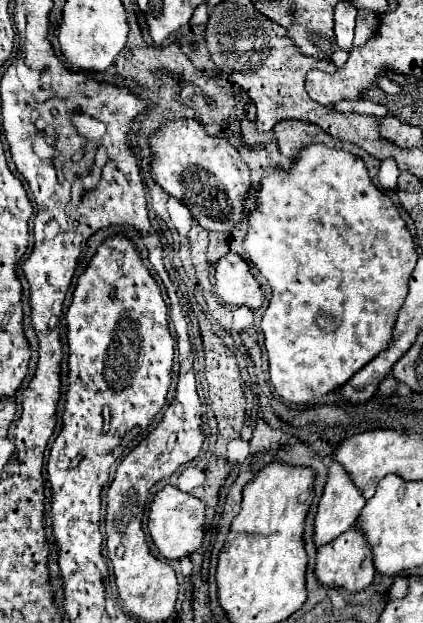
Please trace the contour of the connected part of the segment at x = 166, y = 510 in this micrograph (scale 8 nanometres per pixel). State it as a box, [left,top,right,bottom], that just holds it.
[147,486,205,560]

